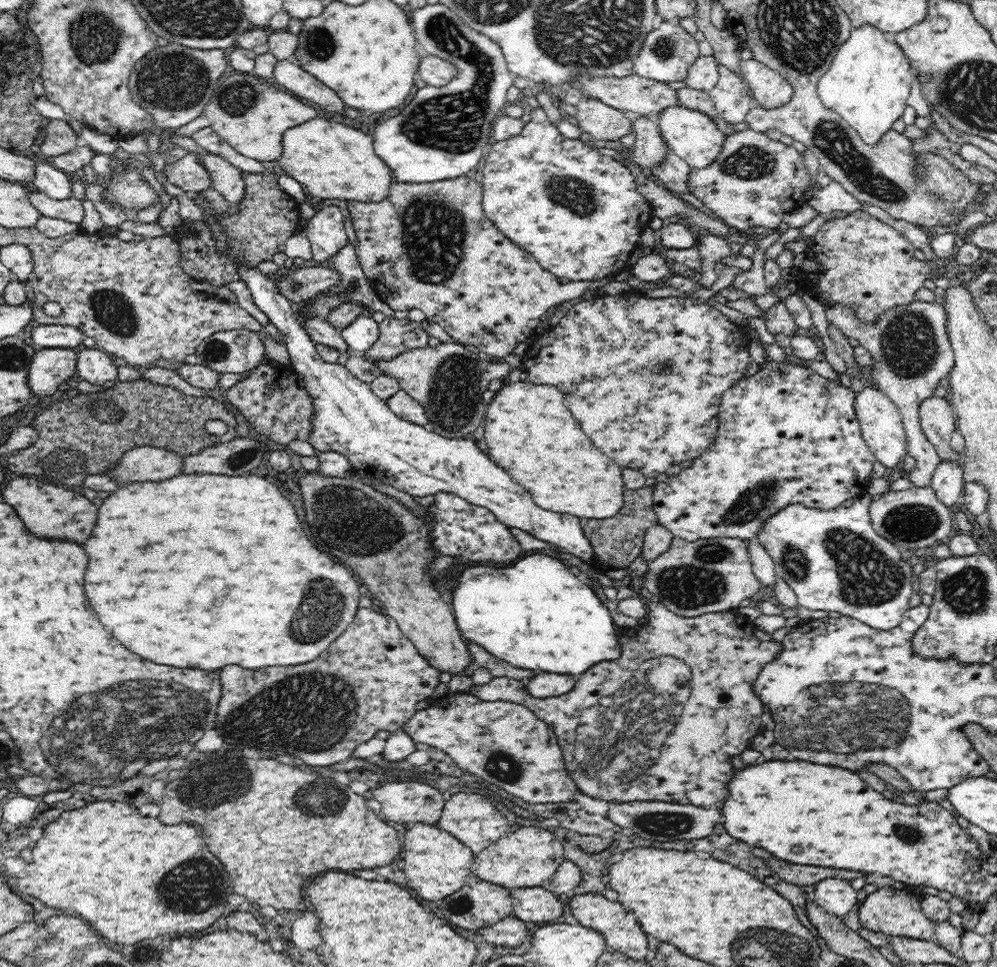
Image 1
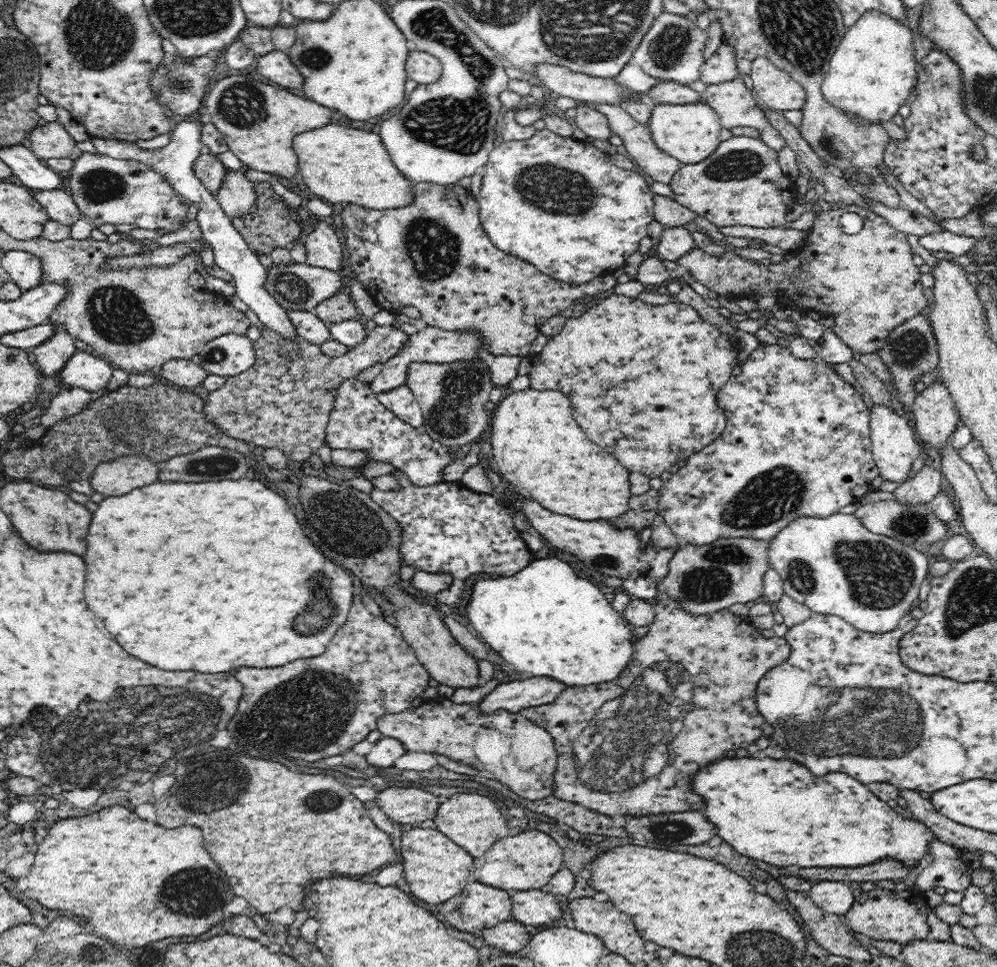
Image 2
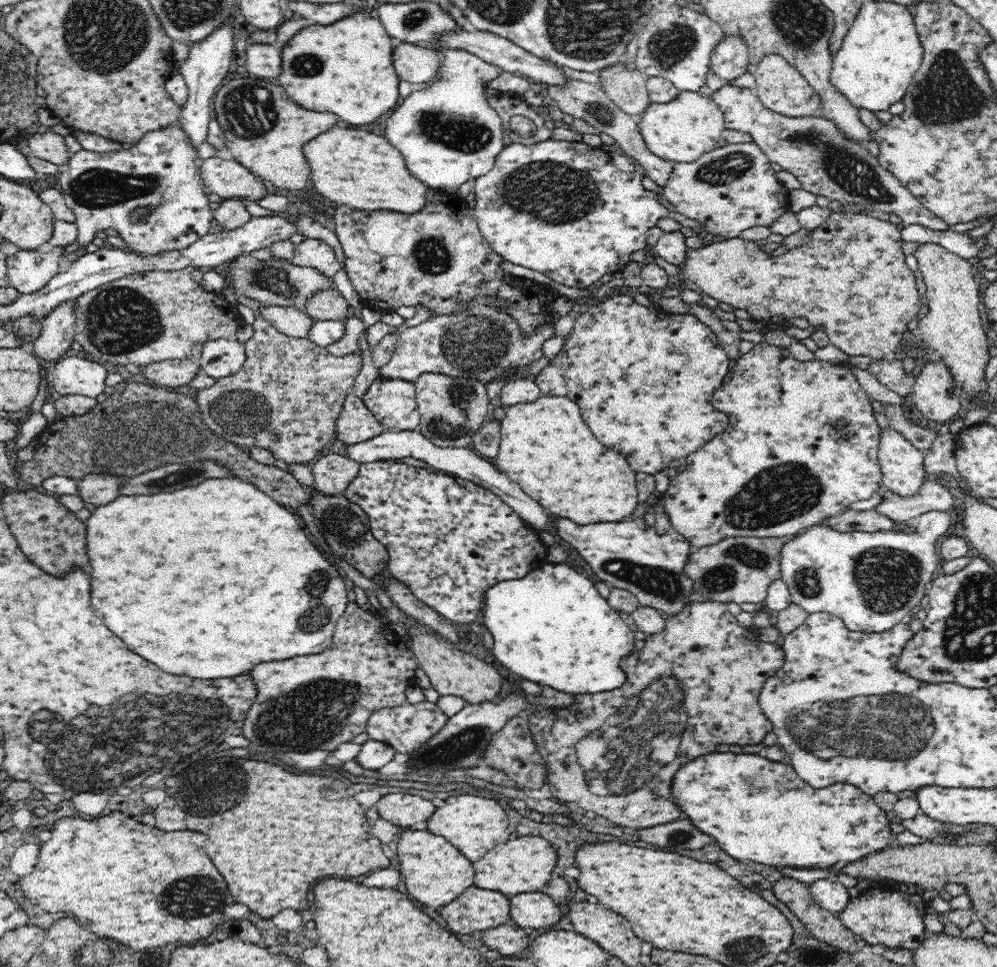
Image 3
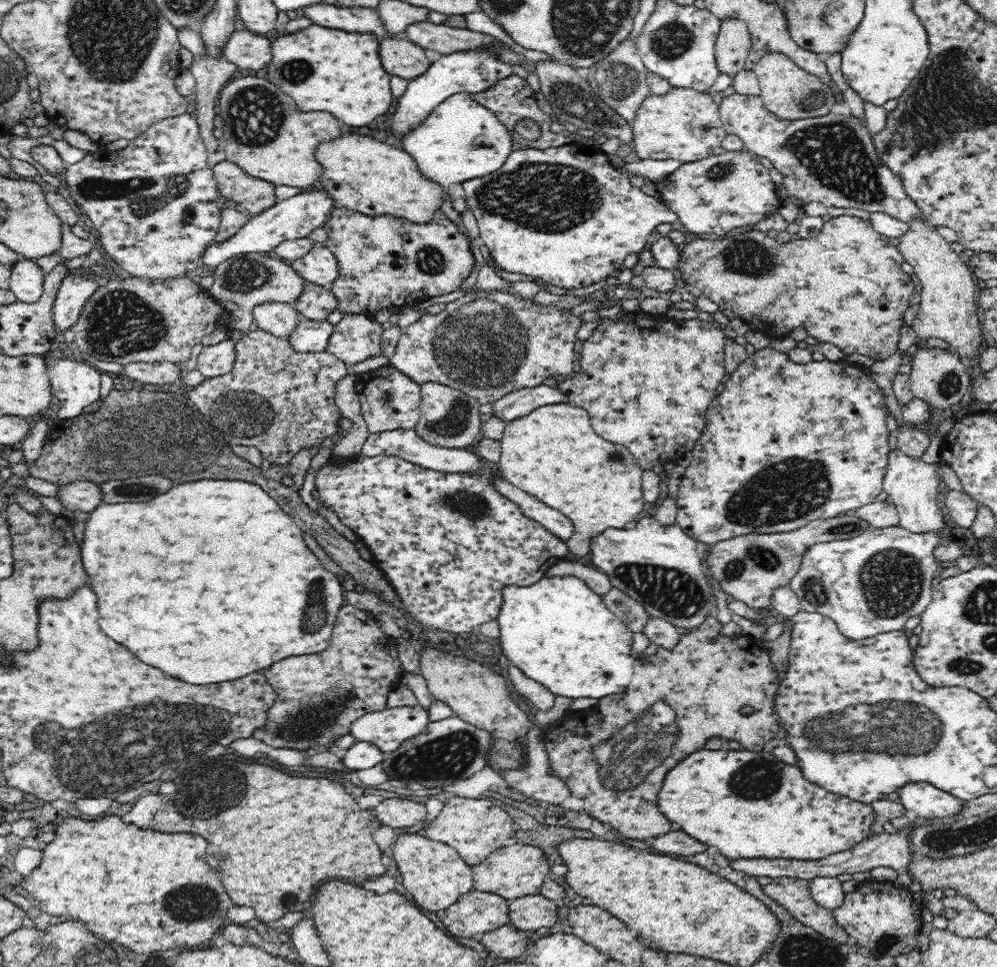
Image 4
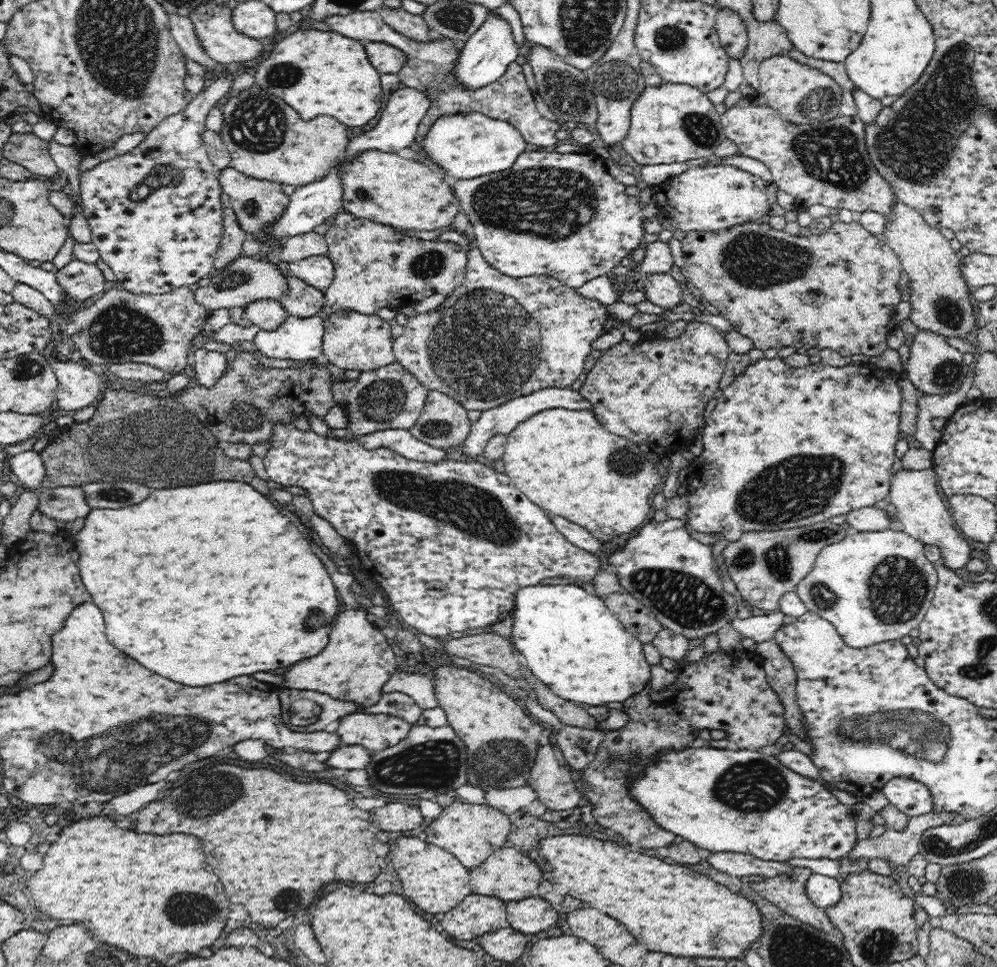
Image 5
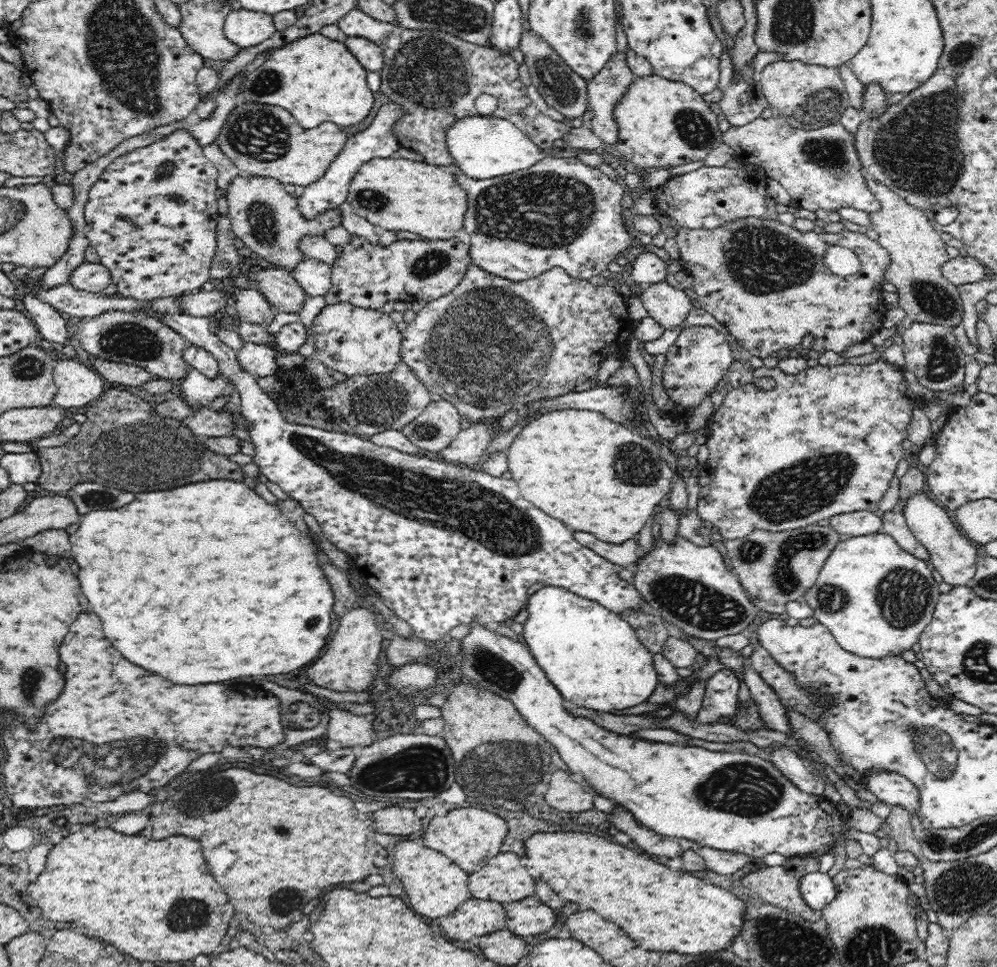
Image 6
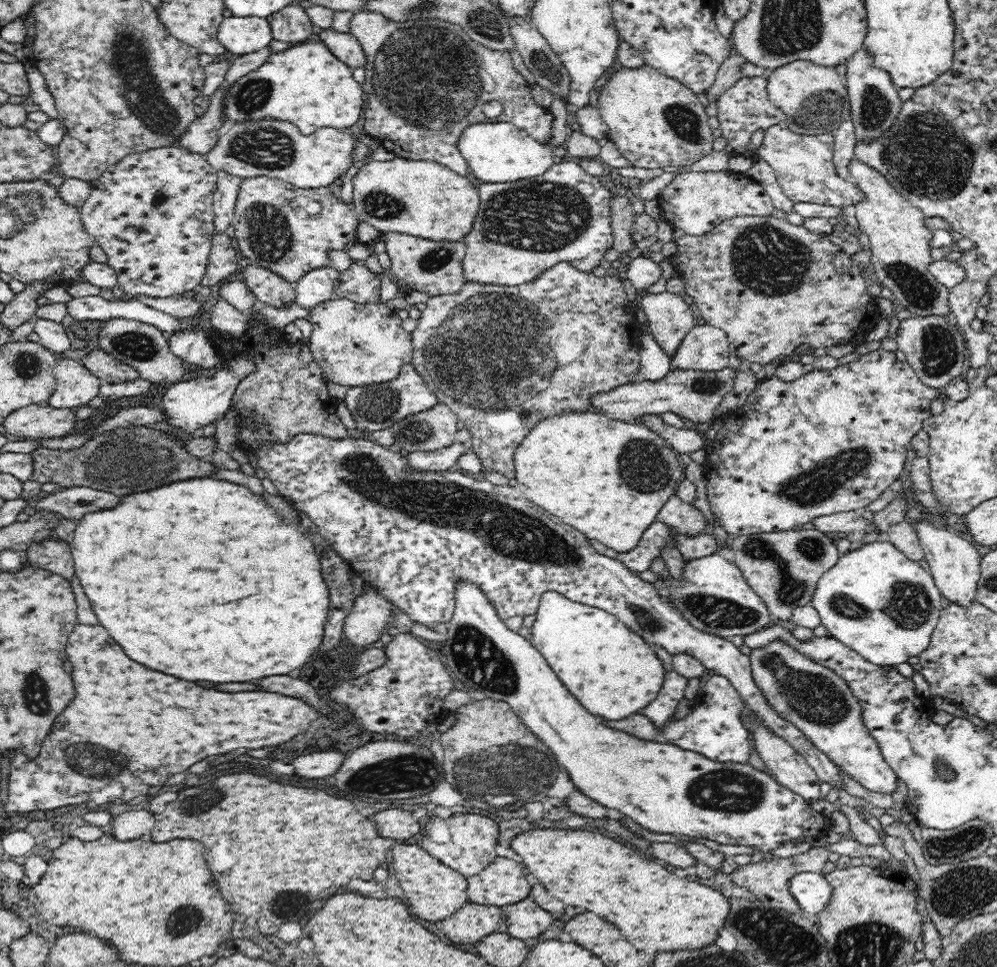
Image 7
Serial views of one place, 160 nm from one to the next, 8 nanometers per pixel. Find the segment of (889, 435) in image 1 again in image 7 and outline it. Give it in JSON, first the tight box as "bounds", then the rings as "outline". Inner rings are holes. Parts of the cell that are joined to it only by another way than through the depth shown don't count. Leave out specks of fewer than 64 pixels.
{"bounds":[916,520,981,608],"outline":[[[928,520],[916,522],[916,534],[919,538],[924,559],[928,562],[934,584],[940,591],[940,596],[951,603],[968,608],[977,597],[977,588],[981,577],[981,557],[974,547],[974,542],[968,542],[964,536],[957,535],[946,528],[936,528]]]}

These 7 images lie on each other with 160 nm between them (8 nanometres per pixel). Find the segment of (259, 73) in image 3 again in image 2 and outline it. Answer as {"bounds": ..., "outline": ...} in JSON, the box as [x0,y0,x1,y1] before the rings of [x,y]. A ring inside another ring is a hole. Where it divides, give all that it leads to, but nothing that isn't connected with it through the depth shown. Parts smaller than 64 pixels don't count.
{"bounds":[253,50,304,91],"outline":[[[270,50],[268,54],[257,56],[253,64],[264,78],[276,82],[287,90],[298,91],[298,88],[302,88],[304,78],[300,78],[300,72],[294,67],[286,51]]]}

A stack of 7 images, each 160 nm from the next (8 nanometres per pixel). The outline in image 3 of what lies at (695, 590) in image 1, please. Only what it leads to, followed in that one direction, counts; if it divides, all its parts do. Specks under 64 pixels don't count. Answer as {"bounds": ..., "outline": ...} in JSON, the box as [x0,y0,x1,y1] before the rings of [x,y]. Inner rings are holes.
{"bounds":[685,535,798,607],"outline":[[[798,535],[770,538],[751,536],[725,538],[716,544],[693,549],[685,566],[685,571],[686,574],[692,577],[692,580],[695,580],[695,592],[701,591],[707,594],[707,598],[710,598],[710,600],[721,603],[736,602],[736,604],[750,602],[750,604],[762,607],[767,597],[768,587],[772,582],[781,578],[780,563],[782,549],[790,539]]]}

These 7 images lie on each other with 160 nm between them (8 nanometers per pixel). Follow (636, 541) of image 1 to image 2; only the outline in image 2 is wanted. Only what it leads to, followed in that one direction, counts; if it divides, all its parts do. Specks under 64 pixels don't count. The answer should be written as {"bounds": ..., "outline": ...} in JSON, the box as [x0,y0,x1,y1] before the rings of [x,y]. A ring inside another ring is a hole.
{"bounds":[611,490,659,531],"outline":[[[650,490],[642,496],[631,496],[628,510],[618,518],[612,519],[611,523],[619,528],[633,528],[641,531],[642,528],[653,524],[659,515],[658,510],[659,492]]]}

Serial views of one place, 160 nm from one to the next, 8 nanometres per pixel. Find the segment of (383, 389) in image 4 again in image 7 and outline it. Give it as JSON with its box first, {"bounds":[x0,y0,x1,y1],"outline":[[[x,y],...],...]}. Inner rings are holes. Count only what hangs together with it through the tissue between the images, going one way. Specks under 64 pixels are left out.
{"bounds":[345,364,439,434],"outline":[[[408,364],[400,370],[396,380],[384,382],[384,384],[378,384],[378,386],[350,388],[345,402],[358,424],[358,429],[372,434],[383,429],[389,430],[398,420],[407,418],[411,414],[430,410],[439,403],[439,400],[430,391],[416,369]]]}

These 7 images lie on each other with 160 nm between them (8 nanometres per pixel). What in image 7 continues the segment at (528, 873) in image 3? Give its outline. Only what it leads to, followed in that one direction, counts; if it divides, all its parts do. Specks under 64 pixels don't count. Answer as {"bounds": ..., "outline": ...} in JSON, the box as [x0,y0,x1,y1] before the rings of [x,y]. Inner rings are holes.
{"bounds":[467,857,530,908],"outline":[[[496,857],[480,874],[467,878],[469,903],[502,908],[524,900],[530,884],[522,870],[522,864]]]}

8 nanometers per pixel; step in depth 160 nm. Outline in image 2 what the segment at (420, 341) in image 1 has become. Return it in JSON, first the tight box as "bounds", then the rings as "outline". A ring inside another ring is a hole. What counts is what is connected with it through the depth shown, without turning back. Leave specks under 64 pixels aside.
{"bounds":[202,325,408,464],"outline":[[[377,325],[367,334],[366,338],[353,346],[347,354],[340,357],[324,355],[320,345],[305,341],[304,338],[284,338],[275,330],[264,326],[260,329],[260,337],[253,342],[256,360],[251,368],[237,376],[226,377],[226,381],[217,390],[210,391],[208,400],[203,403],[202,414],[222,433],[245,443],[252,442],[263,448],[281,450],[288,460],[307,464],[310,456],[327,444],[326,429],[328,429],[330,413],[333,409],[335,396],[347,380],[362,374],[377,363],[386,363],[393,358],[402,346],[408,342],[408,335],[396,329],[395,326]]]}

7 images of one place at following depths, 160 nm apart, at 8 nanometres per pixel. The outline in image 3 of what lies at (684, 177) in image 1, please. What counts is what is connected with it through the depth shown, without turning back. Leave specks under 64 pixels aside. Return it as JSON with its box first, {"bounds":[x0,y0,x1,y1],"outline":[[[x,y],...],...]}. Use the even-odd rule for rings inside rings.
{"bounds":[547,76,674,186],"outline":[[[566,76],[564,84],[548,84],[547,95],[554,100],[555,108],[562,114],[569,114],[574,119],[583,120],[595,126],[604,134],[614,138],[615,144],[628,155],[642,164],[645,174],[650,177],[657,186],[666,186],[667,180],[672,172],[674,162],[656,157],[644,144],[644,139],[638,130],[637,119],[622,111],[620,107],[610,100],[610,97],[602,91],[598,84],[574,80]]]}

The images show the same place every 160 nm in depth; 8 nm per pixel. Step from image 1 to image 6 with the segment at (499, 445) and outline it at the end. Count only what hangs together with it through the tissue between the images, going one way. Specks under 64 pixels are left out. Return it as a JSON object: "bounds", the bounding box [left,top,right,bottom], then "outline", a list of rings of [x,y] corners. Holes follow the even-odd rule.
{"bounds":[507,408,679,544],"outline":[[[572,408],[548,411],[539,418],[536,418],[534,422],[530,422],[511,444],[507,454],[507,461],[509,471],[512,473],[512,479],[517,482],[518,489],[525,500],[530,500],[532,504],[536,504],[540,510],[544,510],[544,512],[552,516],[552,518],[562,520],[566,526],[570,526],[570,528],[574,528],[574,530],[580,530],[580,532],[588,532],[588,534],[591,535],[594,534],[594,537],[598,540],[610,544],[622,544],[627,540],[638,537],[638,533],[644,528],[646,520],[653,516],[652,512],[655,513],[658,511],[656,510],[656,506],[665,504],[667,496],[670,494],[672,482],[679,476],[679,474],[670,467],[670,462],[662,458],[660,446],[656,445],[656,442],[651,436],[641,435],[634,429],[621,426],[599,412]]]}

